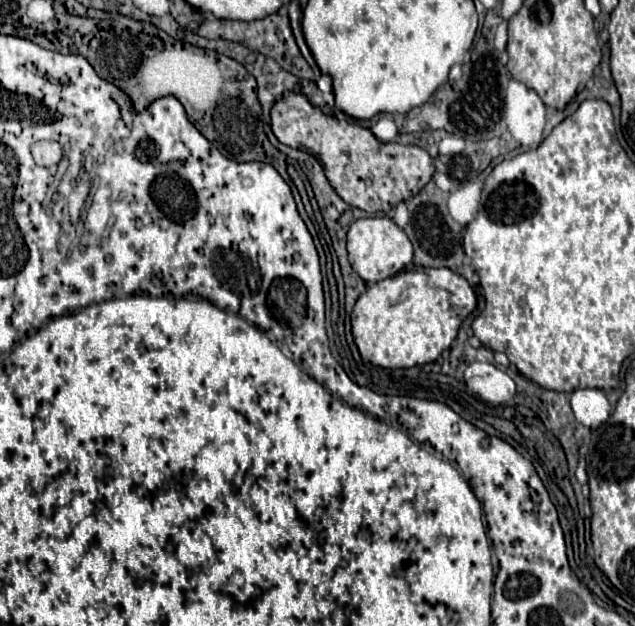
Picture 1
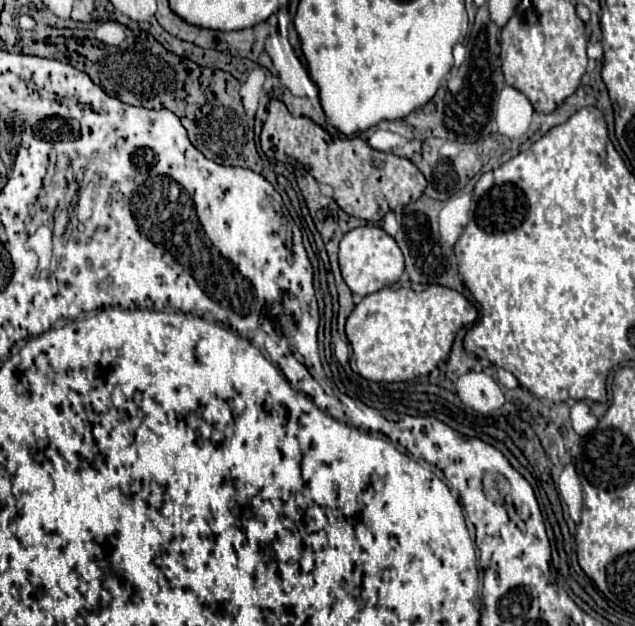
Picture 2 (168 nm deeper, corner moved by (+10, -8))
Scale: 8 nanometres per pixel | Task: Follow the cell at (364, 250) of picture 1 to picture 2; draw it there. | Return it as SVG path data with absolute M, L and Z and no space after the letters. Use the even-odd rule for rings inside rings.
M356 227L348 231L340 241L338 259L344 283L360 297L398 283L400 275L404 273L404 257L398 243L380 227Z

